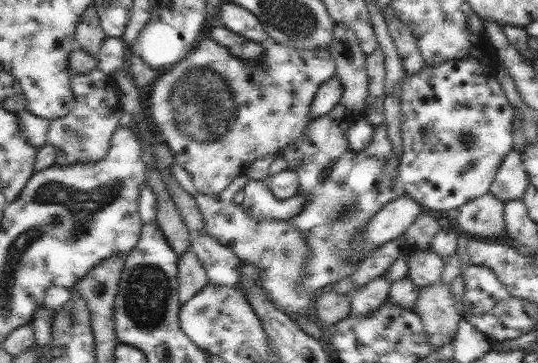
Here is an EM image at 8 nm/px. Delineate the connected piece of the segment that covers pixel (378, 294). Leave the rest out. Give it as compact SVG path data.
M386 274L376 277L367 285L349 293L350 314L369 315L388 300L391 282Z

